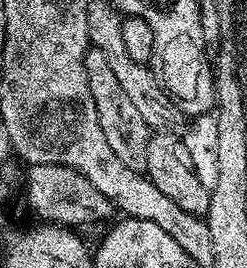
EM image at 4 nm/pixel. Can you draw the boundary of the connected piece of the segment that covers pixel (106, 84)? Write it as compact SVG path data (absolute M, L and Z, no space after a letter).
M93 46L88 47L83 59L85 74L89 78L89 94L93 94L93 106L97 106L97 119L101 121L101 130L105 133L105 142L135 172L143 172L146 166L146 150L150 144L153 132L148 128L145 118L133 106L133 102L125 94L125 89L120 86L118 79L114 76L113 70L109 70L109 61L105 54Z

